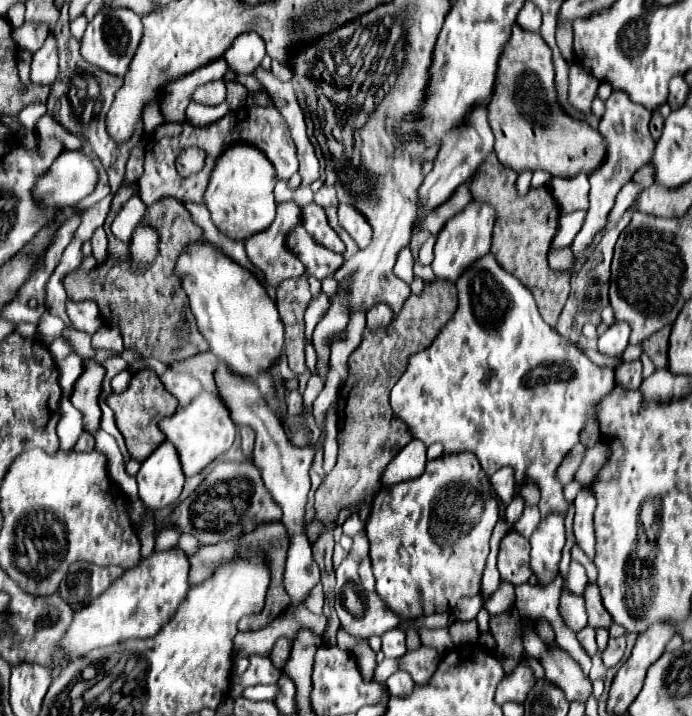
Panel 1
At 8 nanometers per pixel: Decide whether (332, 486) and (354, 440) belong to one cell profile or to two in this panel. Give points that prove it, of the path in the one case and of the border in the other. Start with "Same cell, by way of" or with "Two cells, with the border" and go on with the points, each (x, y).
Same cell, by way of (338, 472)

